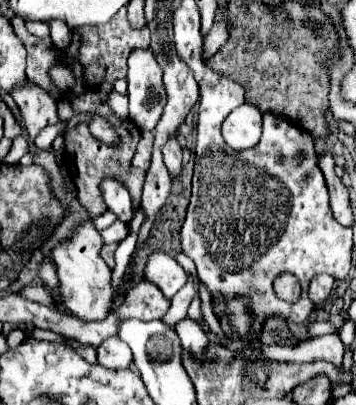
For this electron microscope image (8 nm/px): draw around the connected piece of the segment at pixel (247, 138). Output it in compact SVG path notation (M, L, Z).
M251 104L237 106L223 122L223 138L233 150L247 150L259 142L261 112Z

